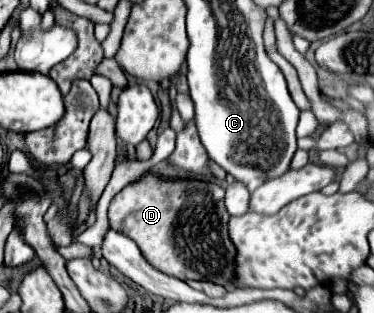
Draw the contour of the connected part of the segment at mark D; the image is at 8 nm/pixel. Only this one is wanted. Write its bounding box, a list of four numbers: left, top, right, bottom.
[109,174,237,290]

